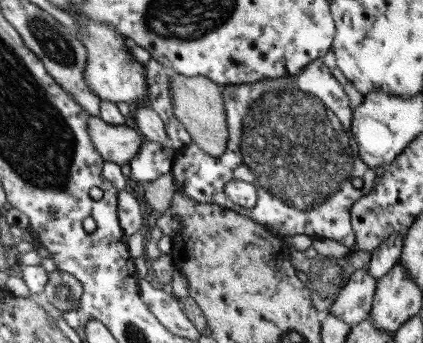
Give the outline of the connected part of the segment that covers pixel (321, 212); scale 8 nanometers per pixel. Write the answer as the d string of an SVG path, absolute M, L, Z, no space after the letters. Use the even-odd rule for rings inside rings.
M321 59L306 64L294 76L260 79L246 84L231 84L221 90L228 140L225 151L217 157L204 154L191 143L175 149L170 174L177 191L196 202L219 204L247 216L272 234L294 236L306 234L312 240L330 239L349 249L355 243L355 234L349 219L353 202L368 194L374 186L379 169L366 166L359 159L356 142L351 136L351 111L338 81ZM360 178L362 187L354 189L350 180ZM231 180L252 184L257 200L252 208L244 208L226 198L224 185Z

